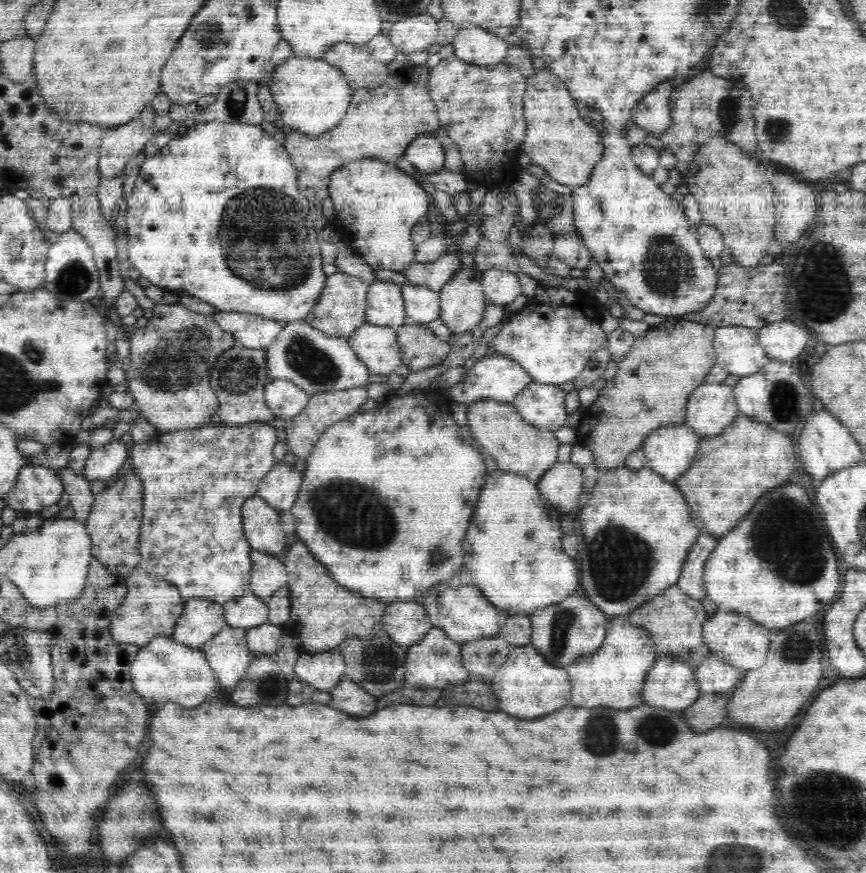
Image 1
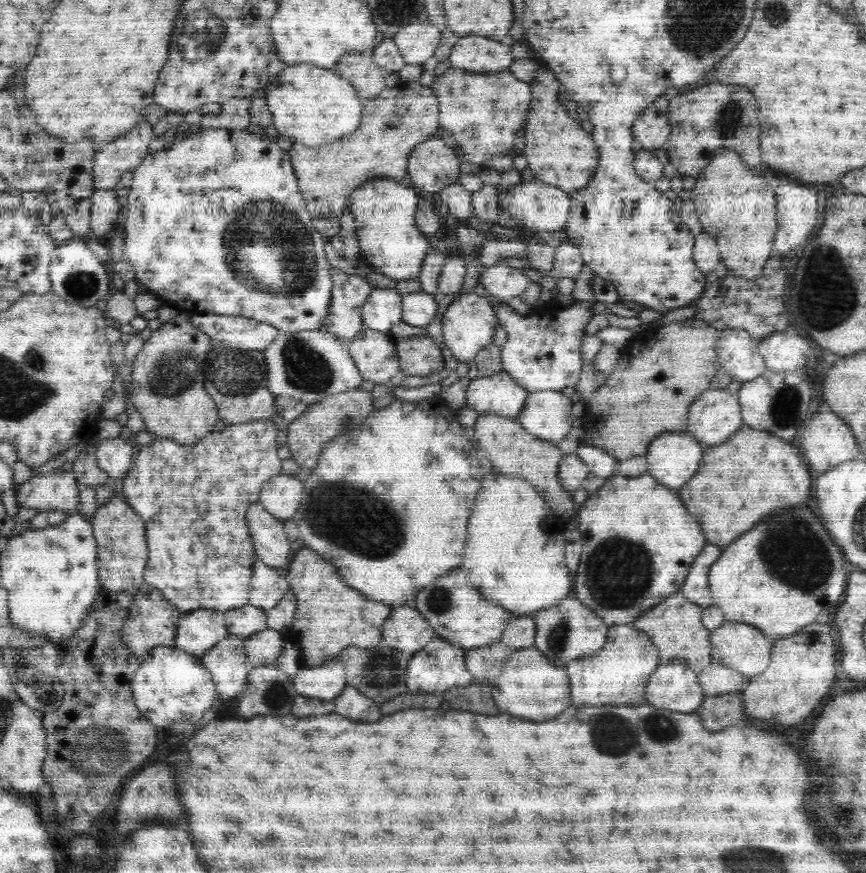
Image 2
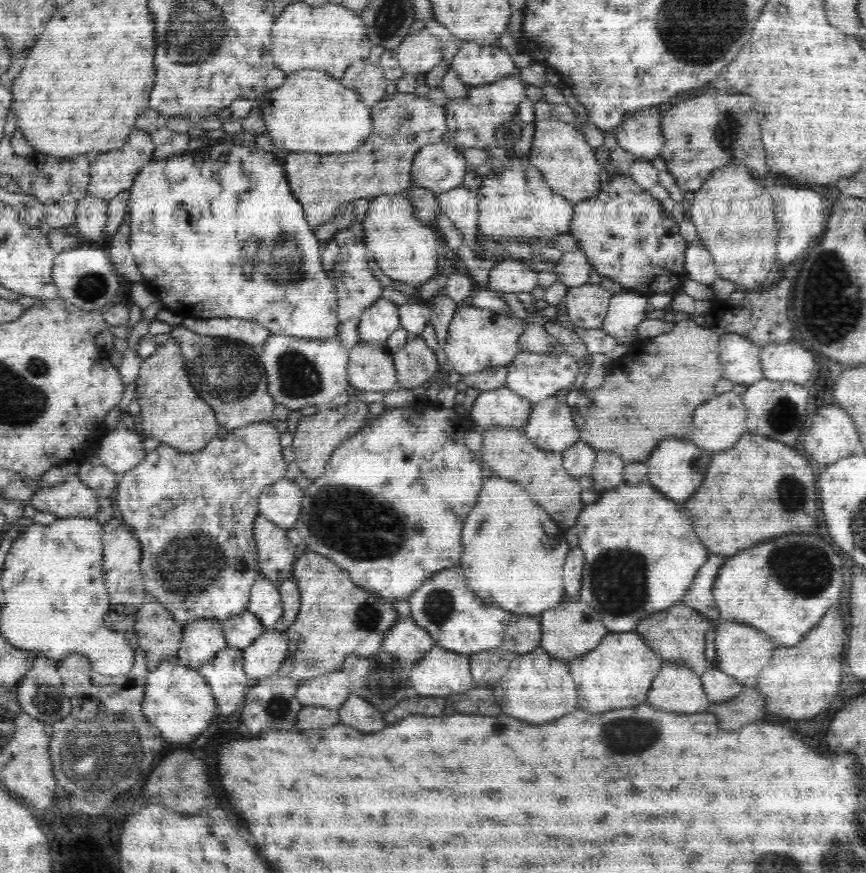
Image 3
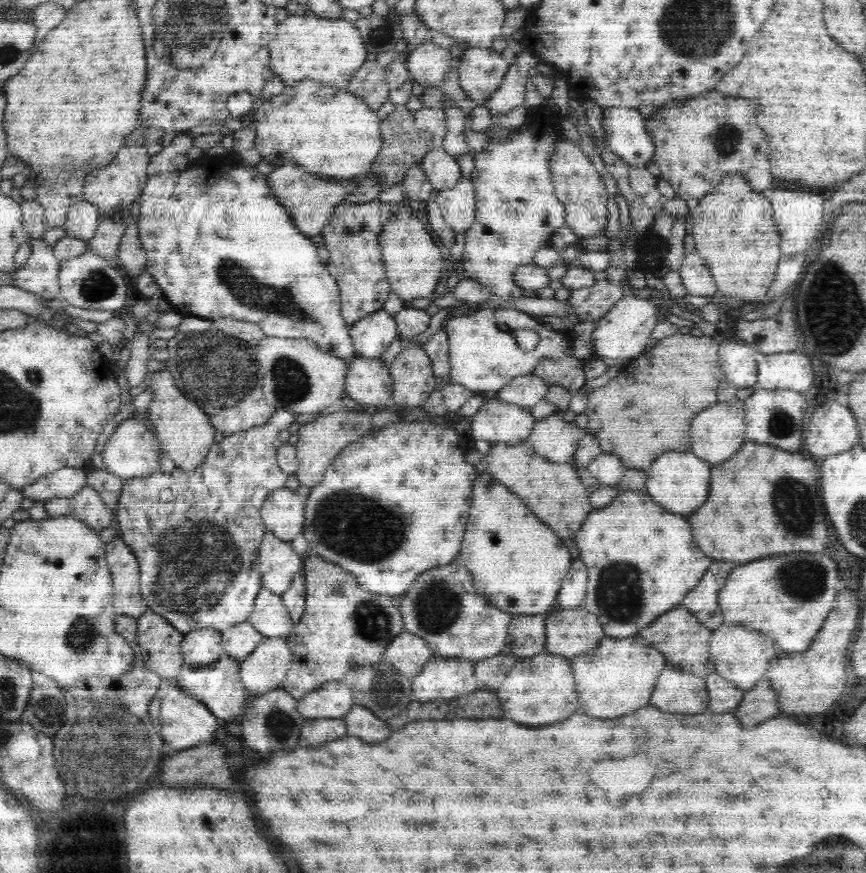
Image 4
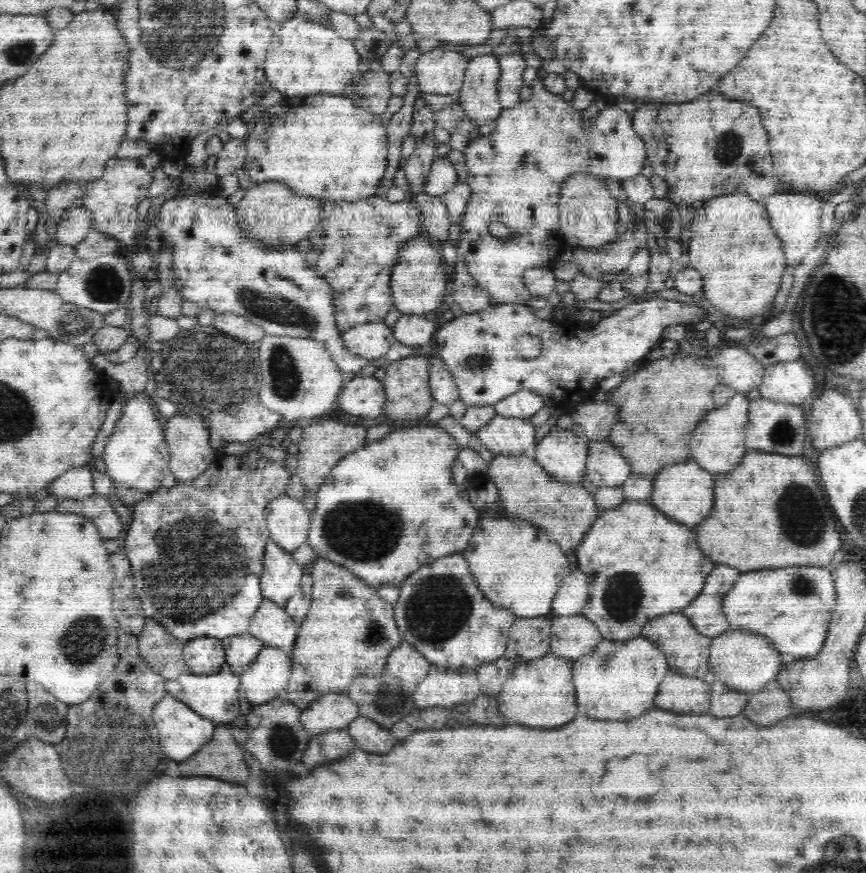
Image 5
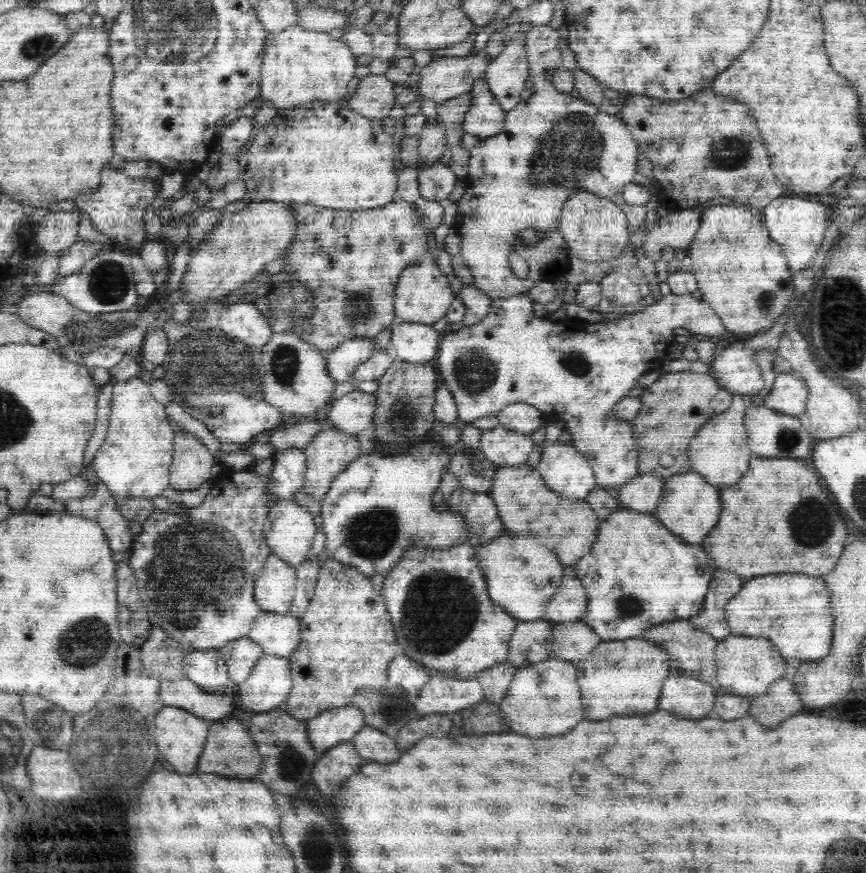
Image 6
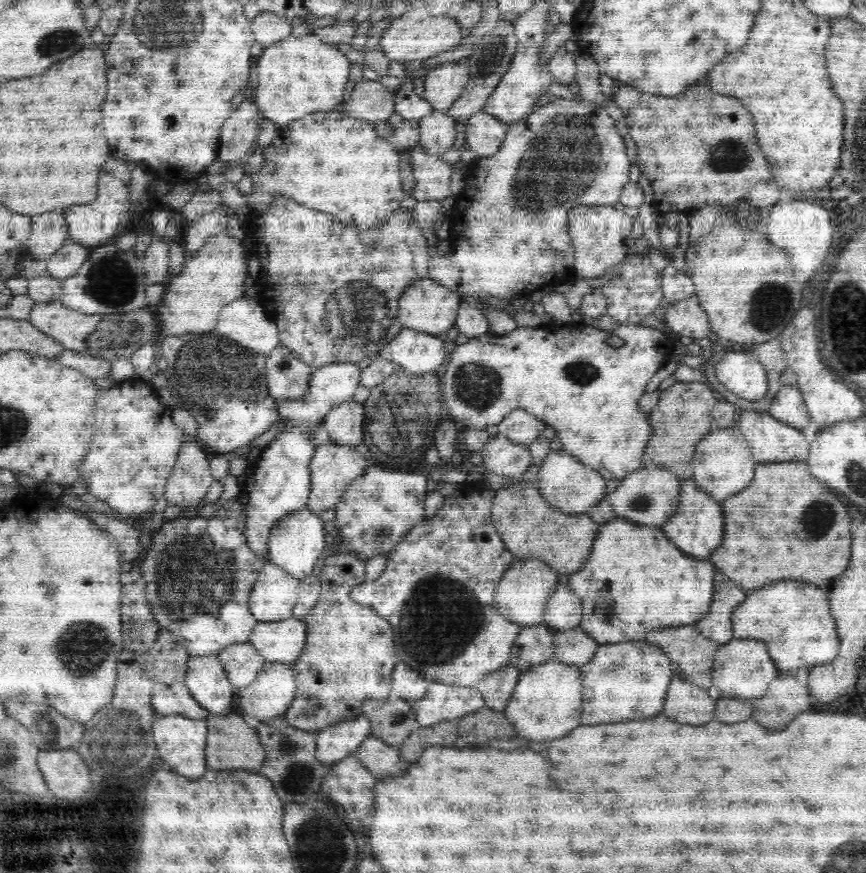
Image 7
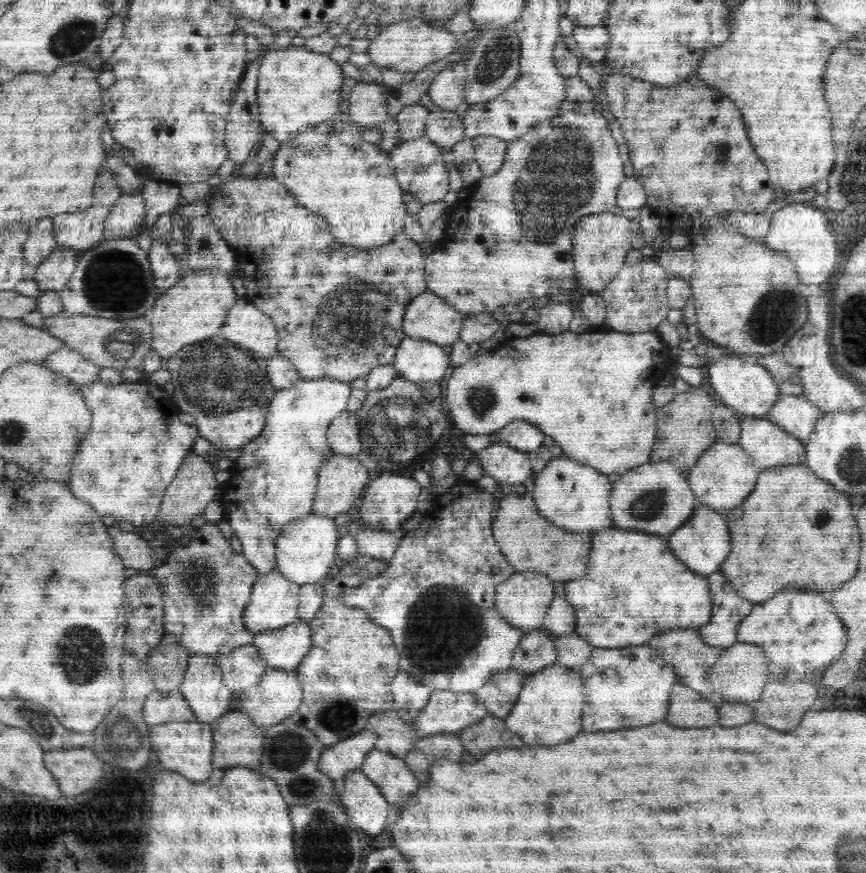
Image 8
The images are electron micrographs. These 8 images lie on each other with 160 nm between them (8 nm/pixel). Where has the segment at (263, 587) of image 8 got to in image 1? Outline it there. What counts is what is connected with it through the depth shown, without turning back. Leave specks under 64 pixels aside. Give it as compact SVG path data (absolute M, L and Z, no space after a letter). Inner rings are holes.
M261 496L248 498L242 510L243 531L253 550L283 557L290 539L280 526L280 511L268 506Z

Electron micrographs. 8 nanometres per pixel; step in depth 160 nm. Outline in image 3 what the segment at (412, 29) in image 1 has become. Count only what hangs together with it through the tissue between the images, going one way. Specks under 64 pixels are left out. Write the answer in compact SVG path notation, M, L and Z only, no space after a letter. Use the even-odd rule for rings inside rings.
M426 28L413 35L406 35L396 53L400 66L414 76L430 72L443 58L440 41Z

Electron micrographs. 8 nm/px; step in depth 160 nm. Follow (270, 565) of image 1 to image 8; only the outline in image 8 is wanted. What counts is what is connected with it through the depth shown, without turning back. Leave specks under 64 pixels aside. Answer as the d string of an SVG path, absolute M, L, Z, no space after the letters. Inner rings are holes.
M298 620L284 628L256 634L253 645L267 666L296 671L312 648L311 628L308 622Z

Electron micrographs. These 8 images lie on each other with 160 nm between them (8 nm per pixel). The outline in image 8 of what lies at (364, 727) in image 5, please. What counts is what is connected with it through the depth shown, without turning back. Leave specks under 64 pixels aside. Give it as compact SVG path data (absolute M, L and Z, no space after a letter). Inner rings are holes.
M376 747L364 758L362 771L392 806L402 806L419 792L420 782L405 761Z

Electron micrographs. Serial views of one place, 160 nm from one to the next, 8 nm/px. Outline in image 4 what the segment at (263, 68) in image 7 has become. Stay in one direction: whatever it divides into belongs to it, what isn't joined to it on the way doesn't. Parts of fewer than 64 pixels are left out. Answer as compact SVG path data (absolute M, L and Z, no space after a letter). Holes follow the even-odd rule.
M306 11L303 15L288 15L277 26L277 35L269 44L271 69L278 74L285 87L295 86L304 78L312 78L322 85L329 85L336 89L346 90L354 72L366 61L367 50L359 28L345 19L328 20Z

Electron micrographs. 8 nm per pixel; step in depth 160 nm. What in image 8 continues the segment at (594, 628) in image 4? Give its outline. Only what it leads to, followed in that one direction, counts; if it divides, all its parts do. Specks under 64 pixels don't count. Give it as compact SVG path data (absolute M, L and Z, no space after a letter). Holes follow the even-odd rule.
M576 632L554 637L557 650L556 664L577 669L586 662L595 646L590 644Z

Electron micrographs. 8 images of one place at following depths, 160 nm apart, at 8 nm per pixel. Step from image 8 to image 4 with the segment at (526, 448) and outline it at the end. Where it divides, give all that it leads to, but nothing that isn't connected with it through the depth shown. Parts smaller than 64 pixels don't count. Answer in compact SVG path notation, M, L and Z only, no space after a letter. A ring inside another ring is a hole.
M534 373L516 376L508 386L495 392L495 398L504 404L523 406L531 409L546 396L550 384Z

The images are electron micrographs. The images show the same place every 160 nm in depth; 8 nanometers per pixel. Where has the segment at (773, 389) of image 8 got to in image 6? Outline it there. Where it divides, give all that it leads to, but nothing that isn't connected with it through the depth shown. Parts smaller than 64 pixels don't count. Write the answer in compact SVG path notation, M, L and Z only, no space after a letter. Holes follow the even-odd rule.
M730 346L710 362L710 371L720 388L740 395L757 395L764 378L753 353L746 346Z

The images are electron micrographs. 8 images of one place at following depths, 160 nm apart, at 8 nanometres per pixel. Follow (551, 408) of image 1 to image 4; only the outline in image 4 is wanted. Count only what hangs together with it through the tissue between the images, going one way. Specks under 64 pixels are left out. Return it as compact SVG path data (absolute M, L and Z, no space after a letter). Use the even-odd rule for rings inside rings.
M553 413L535 423L526 442L550 462L572 465L578 442L585 433L574 423L565 422L562 414Z

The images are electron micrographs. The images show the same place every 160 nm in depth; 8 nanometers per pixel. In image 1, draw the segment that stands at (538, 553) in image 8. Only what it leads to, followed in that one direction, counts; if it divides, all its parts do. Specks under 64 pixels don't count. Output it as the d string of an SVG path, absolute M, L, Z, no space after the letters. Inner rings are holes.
M478 400L467 408L468 427L472 440L481 446L497 462L501 471L510 471L528 477L535 485L558 463L558 447L563 436L549 430L536 429L528 425L509 402Z

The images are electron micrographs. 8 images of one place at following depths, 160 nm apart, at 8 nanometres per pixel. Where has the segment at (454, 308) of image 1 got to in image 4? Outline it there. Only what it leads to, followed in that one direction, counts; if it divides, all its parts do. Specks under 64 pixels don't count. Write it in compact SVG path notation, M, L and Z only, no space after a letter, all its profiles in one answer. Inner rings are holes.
M488 308L470 316L453 317L446 322L444 330L448 335L451 382L478 394L499 391L516 376L533 373L542 360L557 360L574 354L573 346L566 342L564 332L546 328L531 315L514 309ZM524 329L540 335L537 348L528 353L524 353L512 338L513 332Z

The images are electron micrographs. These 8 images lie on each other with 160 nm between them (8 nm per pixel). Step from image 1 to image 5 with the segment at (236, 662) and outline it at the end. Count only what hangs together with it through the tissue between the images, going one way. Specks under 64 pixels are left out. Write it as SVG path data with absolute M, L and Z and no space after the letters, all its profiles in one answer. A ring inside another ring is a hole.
M225 662L214 674L192 674L186 671L176 680L165 680L165 692L188 705L200 716L217 724L231 724L240 708L240 677L234 674Z

